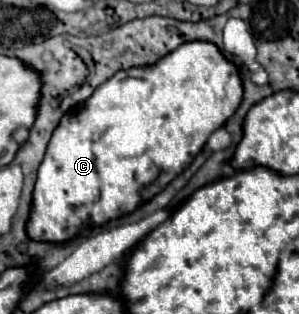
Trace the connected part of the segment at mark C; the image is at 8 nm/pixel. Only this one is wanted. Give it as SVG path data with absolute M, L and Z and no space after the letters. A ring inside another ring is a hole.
M203 40L181 44L155 66L119 70L83 106L65 114L53 132L37 172L33 212L27 222L29 236L33 240L63 242L77 236L83 228L101 226L107 220L135 210L193 162L207 138L235 114L241 100L243 82L239 68L223 56L217 44Z

